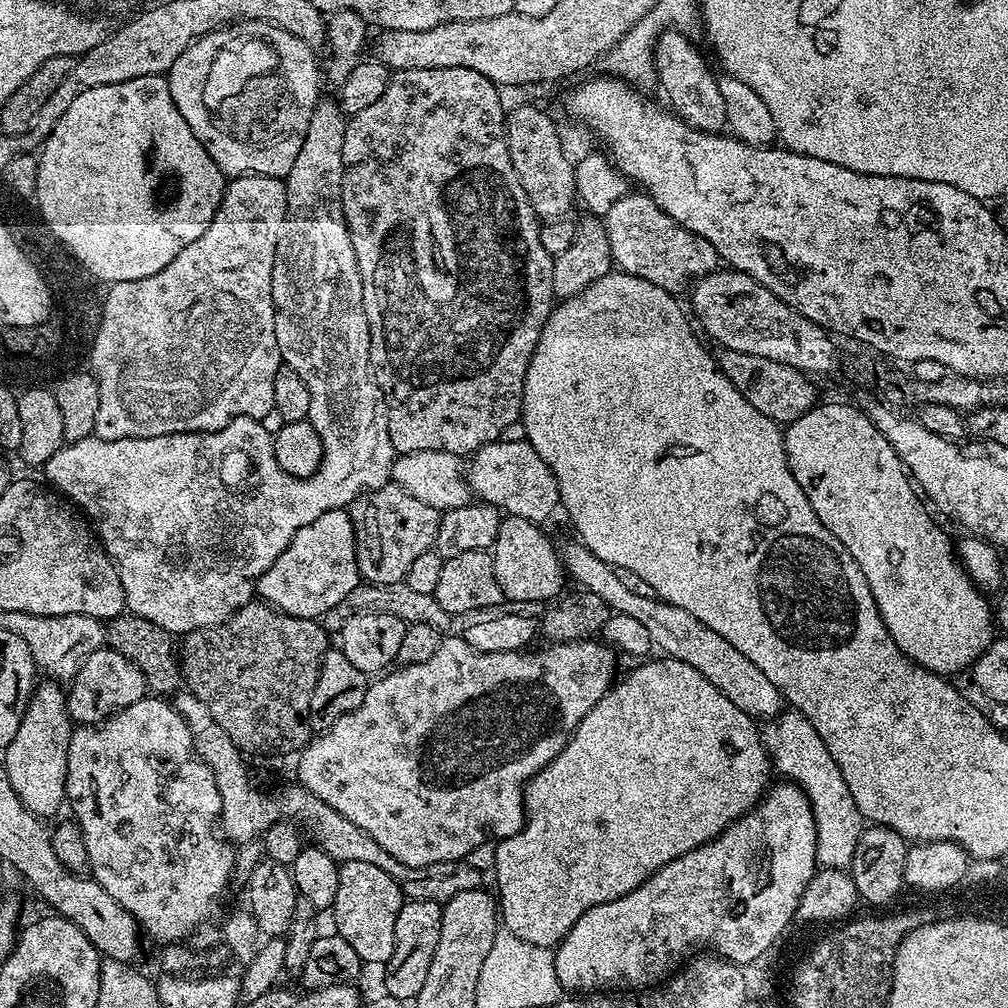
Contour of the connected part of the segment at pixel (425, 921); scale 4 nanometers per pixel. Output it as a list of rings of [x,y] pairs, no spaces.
[[[405,899],[398,910],[397,921],[394,922],[394,954],[390,954],[383,969],[383,991],[395,1000],[415,1001],[418,990],[422,990],[422,985],[426,983],[430,958],[434,956],[434,946],[438,946],[440,915],[441,905],[435,900]]]

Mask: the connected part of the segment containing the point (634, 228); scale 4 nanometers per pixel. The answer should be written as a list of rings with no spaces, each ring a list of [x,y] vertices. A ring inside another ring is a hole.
[[[625,191],[602,220],[612,258],[619,271],[646,278],[646,282],[654,282],[654,286],[662,286],[662,290],[680,294],[684,287],[689,287],[690,282],[721,267],[720,256],[714,246],[706,242],[706,238],[674,222],[674,218],[662,211],[647,192],[632,191],[636,192]]]

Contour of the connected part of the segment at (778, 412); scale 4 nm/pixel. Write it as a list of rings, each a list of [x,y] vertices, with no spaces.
[[[729,348],[719,353],[718,363],[720,370],[734,382],[734,386],[766,418],[775,424],[787,426],[793,424],[802,414],[814,408],[818,402],[813,379],[807,372],[799,372],[794,366],[782,362],[770,362],[770,358],[758,358],[758,354],[742,354]]]

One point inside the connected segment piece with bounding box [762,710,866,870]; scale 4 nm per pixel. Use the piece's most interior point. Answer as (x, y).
(793, 746)

